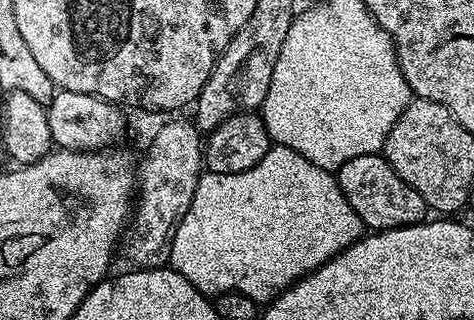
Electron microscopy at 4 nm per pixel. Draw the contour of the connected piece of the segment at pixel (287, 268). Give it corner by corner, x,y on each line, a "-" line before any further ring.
271,144
264,159
260,159
256,167
248,167
248,171
232,175
206,171
199,176
192,203
174,228
169,264
184,275
192,287
207,295
235,289
240,295
248,295
248,299
269,303
363,235
360,215
356,215
352,203
344,199
344,191
340,191
338,178
331,170
308,163
304,155
296,155
296,151
288,147

